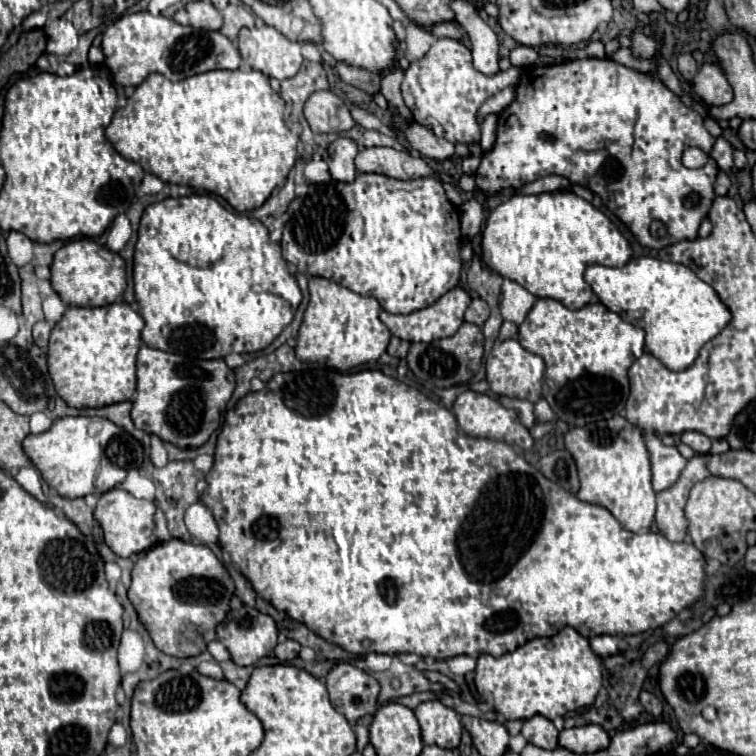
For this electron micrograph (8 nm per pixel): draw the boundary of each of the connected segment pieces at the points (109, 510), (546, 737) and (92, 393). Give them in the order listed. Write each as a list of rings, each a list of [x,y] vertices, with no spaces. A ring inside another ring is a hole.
[[[110,489],[102,493],[94,507],[94,517],[104,531],[104,541],[118,557],[130,557],[158,543],[154,535],[154,513],[156,513],[156,505],[152,501],[136,499],[124,489]]]
[[[534,715],[532,719],[524,721],[522,735],[532,745],[538,745],[542,749],[556,749],[558,747],[558,729],[552,721],[548,721],[542,715]]]
[[[126,303],[108,307],[68,307],[48,343],[48,371],[56,393],[76,409],[128,401],[136,391],[136,353],[144,319]]]

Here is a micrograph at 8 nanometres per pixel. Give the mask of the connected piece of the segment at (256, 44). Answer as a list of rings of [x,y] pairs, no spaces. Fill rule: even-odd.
[[[268,25],[260,29],[242,29],[238,33],[238,51],[246,67],[280,81],[294,77],[304,61],[300,45]]]

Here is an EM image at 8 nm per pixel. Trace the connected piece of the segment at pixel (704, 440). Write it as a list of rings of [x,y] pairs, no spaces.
[[[686,431],[682,435],[682,443],[690,445],[698,453],[708,453],[710,451],[710,445],[712,445],[712,439],[706,437],[704,433],[698,433],[698,431]]]

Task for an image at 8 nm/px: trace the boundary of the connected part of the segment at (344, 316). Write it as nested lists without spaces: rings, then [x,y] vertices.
[[[312,277],[308,281],[308,289],[310,301],[296,339],[298,359],[326,363],[338,371],[350,371],[352,367],[376,361],[382,353],[386,353],[390,331],[378,319],[380,305],[374,297],[352,293],[350,289],[324,277]]]

